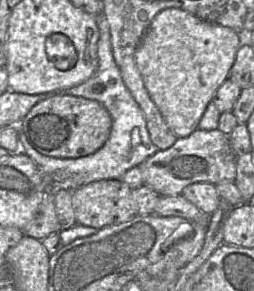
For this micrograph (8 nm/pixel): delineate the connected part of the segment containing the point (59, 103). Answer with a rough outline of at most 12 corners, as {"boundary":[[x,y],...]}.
{"boundary":[[56,93],[16,126],[37,152],[94,153],[112,118],[96,100]]}

